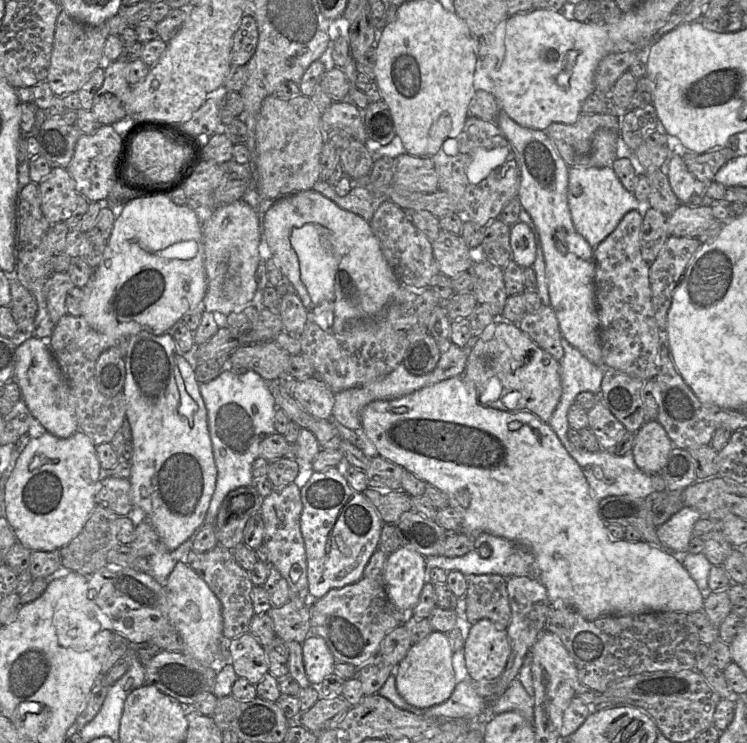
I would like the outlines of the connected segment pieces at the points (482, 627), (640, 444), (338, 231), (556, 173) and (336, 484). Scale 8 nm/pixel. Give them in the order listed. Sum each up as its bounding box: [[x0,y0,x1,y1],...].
[[464,619,511,682],[632,420,673,476],[262,189,400,331],[496,112,604,366],[300,468,384,600]]

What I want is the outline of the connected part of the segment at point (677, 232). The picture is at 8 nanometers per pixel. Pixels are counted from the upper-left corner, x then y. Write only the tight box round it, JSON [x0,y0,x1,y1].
[667,204,715,238]

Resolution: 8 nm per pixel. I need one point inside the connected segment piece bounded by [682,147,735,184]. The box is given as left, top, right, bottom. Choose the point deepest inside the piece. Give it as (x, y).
(704, 166)

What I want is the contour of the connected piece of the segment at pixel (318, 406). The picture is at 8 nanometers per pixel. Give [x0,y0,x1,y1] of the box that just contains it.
[293,376,334,419]

